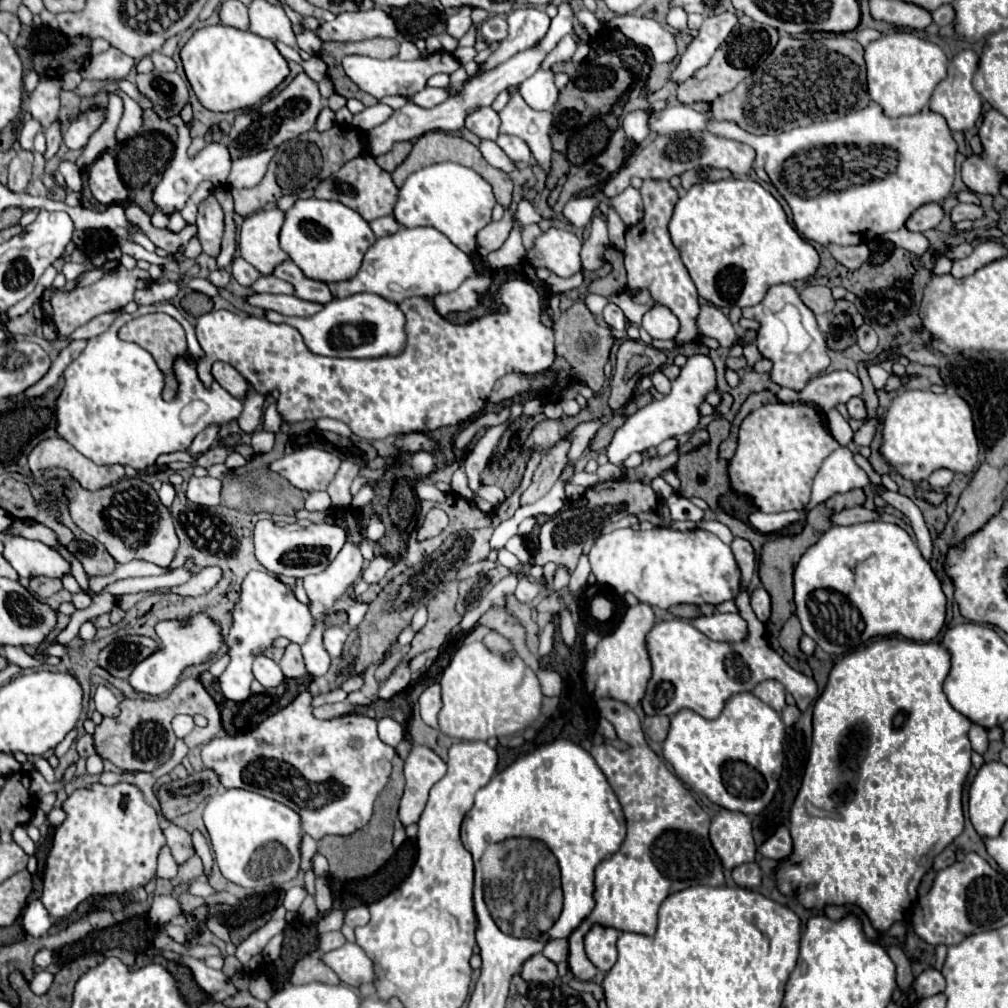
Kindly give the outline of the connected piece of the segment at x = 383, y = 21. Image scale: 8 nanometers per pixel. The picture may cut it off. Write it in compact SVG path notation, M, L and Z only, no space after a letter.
M373 8L367 12L339 14L333 22L323 22L317 30L323 42L361 42L369 38L397 38L399 30L389 12Z

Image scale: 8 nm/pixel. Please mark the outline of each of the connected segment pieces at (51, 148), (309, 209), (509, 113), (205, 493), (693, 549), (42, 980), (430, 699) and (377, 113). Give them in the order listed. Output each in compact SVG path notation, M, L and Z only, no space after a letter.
M55 122L55 124L51 124L49 128L45 128L43 130L43 134L45 134L45 138L47 138L47 150L45 150L45 160L49 160L49 158L53 158L55 154L57 154L57 150L59 150L59 144L61 144L61 130L59 130L59 124Z
M297 200L287 212L281 228L281 248L289 258L309 276L329 282L351 280L361 266L361 260L369 246L375 244L375 234L369 224L359 216L359 212L343 206L341 202L329 200Z
M511 92L511 100L499 112L499 118L501 118L499 132L523 138L529 144L539 166L549 170L551 152L553 152L551 142L549 142L549 132L551 132L551 124L553 124L551 114L531 110L523 102L523 98L519 98L517 92Z
M191 478L187 488L189 500L201 506L219 506L221 504L221 482L217 478Z
M619 528L609 534L603 534L589 552L591 572L595 574L599 584L607 584L615 588L619 596L627 592L635 594L641 602L649 606L657 606L667 610L675 604L713 604L719 606L727 600L735 600L741 594L741 570L735 562L731 548L721 542L715 534L707 530L687 530L679 532L673 528L653 528L653 530L633 530L633 528Z
M41 970L39 974L35 974L33 982L31 982L31 990L35 994L45 994L53 984L53 974L49 970Z
M431 684L419 698L419 706L421 706L421 718L425 724L429 724L431 728L437 728L437 716L439 716L439 710L443 708L443 702L441 702L441 688L439 684Z
M375 104L371 108L365 108L363 112L353 116L353 126L359 130L371 130L377 124L383 124L389 116L393 114L393 108L385 106L385 104Z

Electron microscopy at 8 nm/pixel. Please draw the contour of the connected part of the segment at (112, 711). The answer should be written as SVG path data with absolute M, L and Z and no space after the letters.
M97 684L95 686L95 694L93 694L93 702L95 702L95 708L99 714L103 716L115 716L119 710L117 710L117 696L103 684Z

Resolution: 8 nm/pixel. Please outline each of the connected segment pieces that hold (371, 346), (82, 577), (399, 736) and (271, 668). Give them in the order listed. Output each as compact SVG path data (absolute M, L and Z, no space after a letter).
M353 294L349 298L331 300L311 318L291 318L265 310L265 320L273 324L289 324L299 330L305 346L319 356L327 358L377 358L399 354L405 346L405 318L397 304L379 298L377 294Z
M51 547L51 548L53 548L53 550L57 550L57 552L59 552L59 554L61 554L71 564L71 573L74 576L74 578L79 582L80 586L83 586L83 588L85 588L85 590L87 590L87 592L89 592L89 594L93 596L93 592L91 592L91 590L87 588L88 577L84 569L82 568L82 565L80 564L80 562L72 558L66 549L63 550L55 547Z
M383 717L377 720L378 736L389 746L397 746L405 737L405 726L392 719L391 717Z
M263 654L255 660L253 676L263 684L265 690L279 686L279 684L283 682L283 678L285 678L283 672L281 672L281 668L279 668L271 658L267 658L267 656L263 656Z

